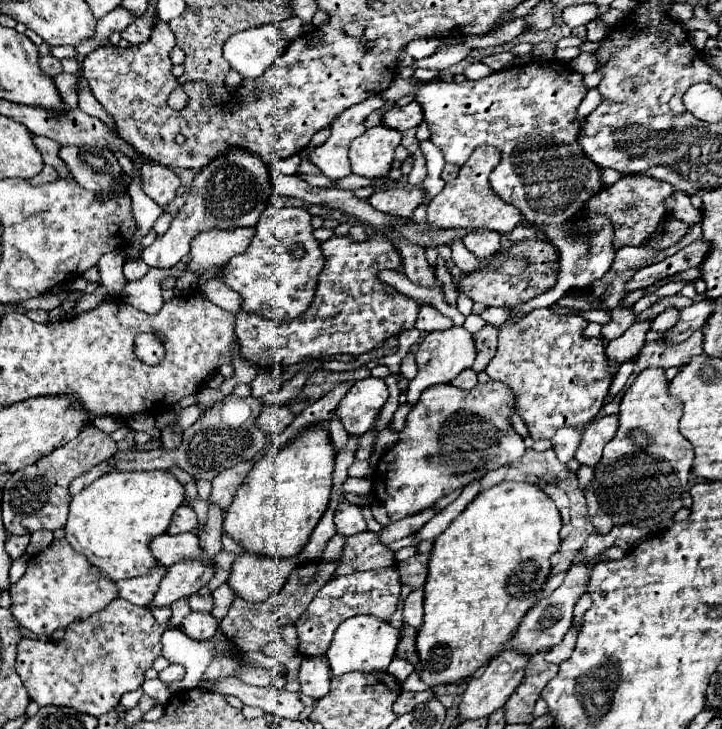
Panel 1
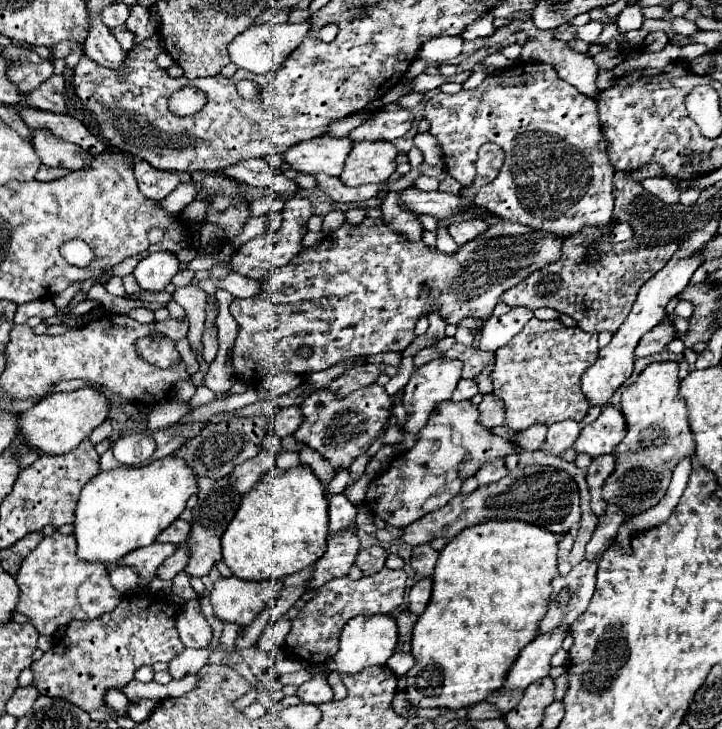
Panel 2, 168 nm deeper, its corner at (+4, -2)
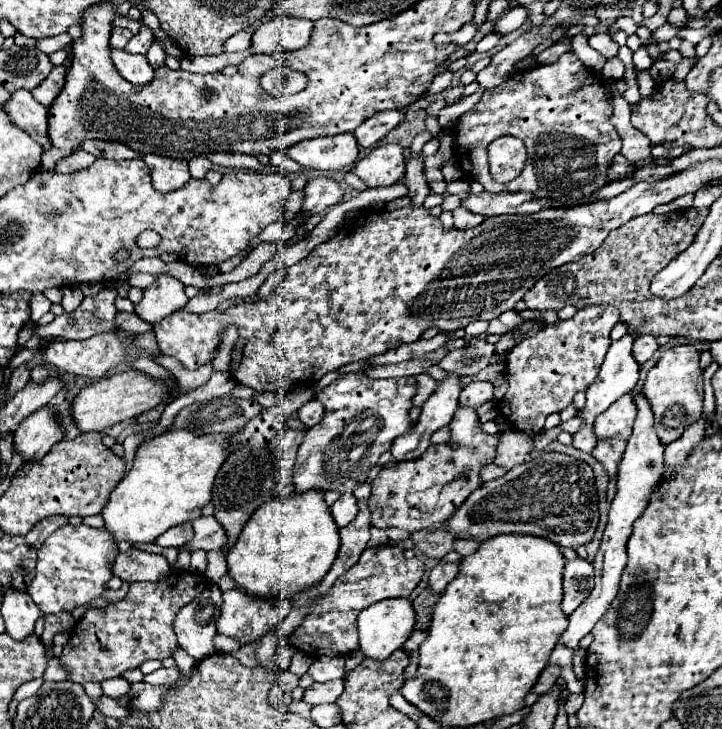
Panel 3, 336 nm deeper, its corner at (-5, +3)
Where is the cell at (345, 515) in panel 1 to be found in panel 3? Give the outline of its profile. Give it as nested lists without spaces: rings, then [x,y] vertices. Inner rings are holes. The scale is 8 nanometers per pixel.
[[[342,494],[330,508],[336,524],[342,528],[342,526],[348,526],[356,514],[358,514],[358,504],[356,504],[356,496],[354,494]]]

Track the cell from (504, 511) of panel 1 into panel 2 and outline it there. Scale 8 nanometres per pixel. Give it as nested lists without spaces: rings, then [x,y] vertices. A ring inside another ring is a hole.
[[[487,519],[463,529],[439,551],[433,573],[433,593],[425,613],[417,619],[411,639],[415,667],[407,673],[407,699],[415,707],[461,709],[487,699],[503,685],[503,677],[521,647],[537,637],[537,623],[545,615],[551,579],[557,575],[559,537],[545,527],[519,519]]]

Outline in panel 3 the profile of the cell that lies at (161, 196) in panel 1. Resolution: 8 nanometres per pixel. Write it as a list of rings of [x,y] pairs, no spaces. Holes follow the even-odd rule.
[[[144,154],[144,162],[152,172],[152,186],[158,192],[172,192],[190,180],[186,160],[164,158],[158,154]]]

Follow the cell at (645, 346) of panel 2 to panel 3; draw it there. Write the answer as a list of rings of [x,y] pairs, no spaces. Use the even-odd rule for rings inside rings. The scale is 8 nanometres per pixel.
[[[638,336],[632,346],[632,354],[638,364],[644,364],[646,360],[650,360],[656,350],[658,350],[658,344],[654,336]]]

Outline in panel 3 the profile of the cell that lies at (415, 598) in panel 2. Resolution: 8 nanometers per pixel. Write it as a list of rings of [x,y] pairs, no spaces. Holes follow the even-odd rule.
[[[440,560],[436,564],[436,568],[432,570],[430,574],[430,588],[436,590],[436,592],[442,592],[458,574],[458,562],[446,562],[446,560]]]

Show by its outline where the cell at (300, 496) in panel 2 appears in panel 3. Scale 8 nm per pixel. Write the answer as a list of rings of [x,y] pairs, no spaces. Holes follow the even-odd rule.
[[[312,490],[312,494],[300,494],[300,498],[274,498],[252,514],[240,538],[226,554],[228,576],[236,582],[236,588],[244,590],[248,596],[292,600],[292,596],[308,590],[308,586],[320,584],[338,556],[338,544],[338,526],[330,514],[330,508],[324,504],[324,494],[316,494],[316,490]]]

